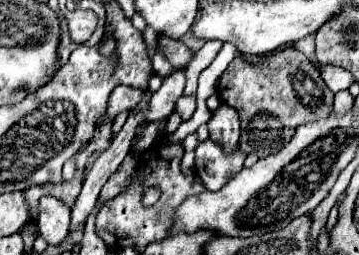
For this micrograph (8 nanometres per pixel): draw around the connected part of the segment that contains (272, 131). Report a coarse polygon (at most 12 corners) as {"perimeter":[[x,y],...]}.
{"perimeter":[[293,46],[235,58],[217,94],[239,112],[239,148],[281,150],[327,118],[333,92]]}

